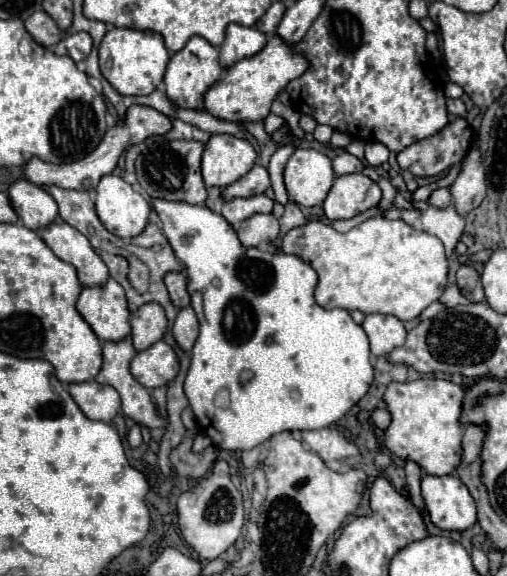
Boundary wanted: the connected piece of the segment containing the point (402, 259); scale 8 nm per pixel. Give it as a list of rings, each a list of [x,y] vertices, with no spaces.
[[[385,216],[369,218],[349,232],[337,232],[319,220],[307,222],[285,234],[283,252],[305,260],[319,274],[315,300],[323,308],[389,314],[407,322],[439,300],[447,286],[449,264],[441,240]]]

